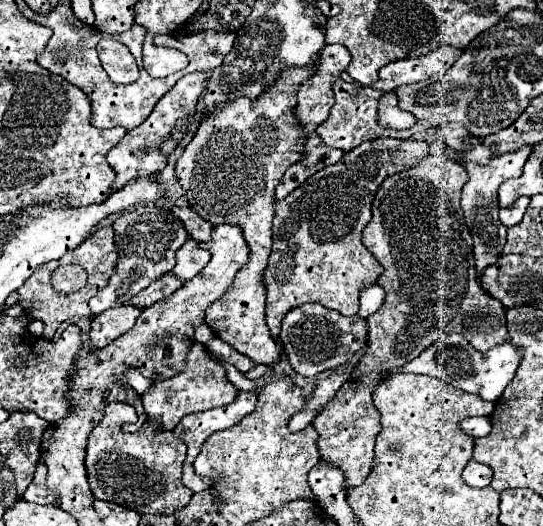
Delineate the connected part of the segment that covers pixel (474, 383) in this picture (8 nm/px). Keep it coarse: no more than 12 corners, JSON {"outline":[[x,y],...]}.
{"outline":[[461,334],[429,346],[403,372],[435,376],[495,402],[521,350],[481,354]]}

